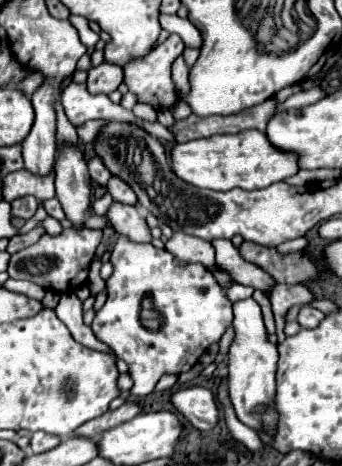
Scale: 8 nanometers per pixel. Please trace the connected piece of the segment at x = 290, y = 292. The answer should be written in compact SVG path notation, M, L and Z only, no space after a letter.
M276 285L270 295L272 301L272 311L274 311L274 321L276 321L276 335L278 341L284 341L284 325L286 325L286 313L294 305L308 305L316 301L312 291L304 285Z

